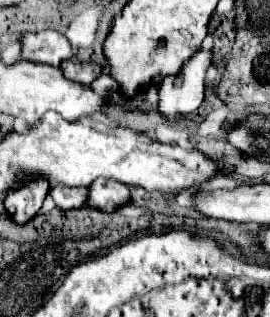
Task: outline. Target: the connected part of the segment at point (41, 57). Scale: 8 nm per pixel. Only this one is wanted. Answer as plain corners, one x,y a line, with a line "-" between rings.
55,30
23,34
21,42
23,42
23,58
37,64
59,66
63,60
73,58
73,48
69,40

